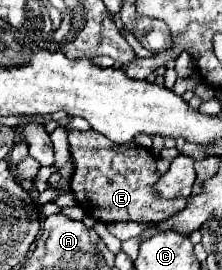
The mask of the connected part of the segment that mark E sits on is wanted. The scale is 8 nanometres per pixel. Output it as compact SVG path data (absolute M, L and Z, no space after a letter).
M91 129L87 133L71 131L69 145L75 163L75 173L71 177L71 191L77 199L77 205L97 221L159 223L159 219L171 217L185 208L187 197L168 200L162 199L155 192L155 183L159 179L155 157L149 155L147 149L135 145L133 141L117 145Z

